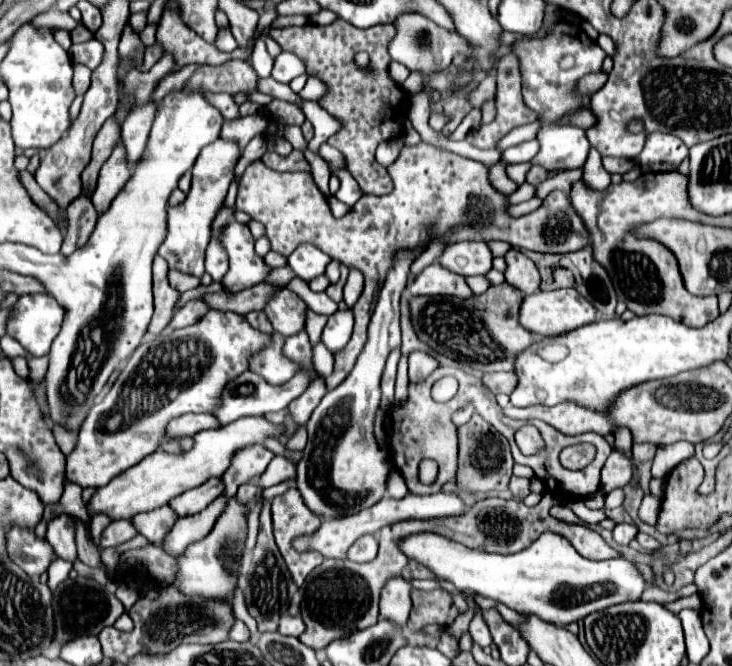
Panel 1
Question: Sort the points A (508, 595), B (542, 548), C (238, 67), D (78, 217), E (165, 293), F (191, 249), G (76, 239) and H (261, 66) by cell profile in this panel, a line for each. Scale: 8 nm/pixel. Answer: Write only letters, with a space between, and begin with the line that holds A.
A B
C
D G
E
F
H

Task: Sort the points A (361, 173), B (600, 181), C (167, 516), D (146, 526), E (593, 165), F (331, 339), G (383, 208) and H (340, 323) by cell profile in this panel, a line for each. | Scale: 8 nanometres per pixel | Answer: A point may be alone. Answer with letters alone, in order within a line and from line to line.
A
B E
C D
F H
G

